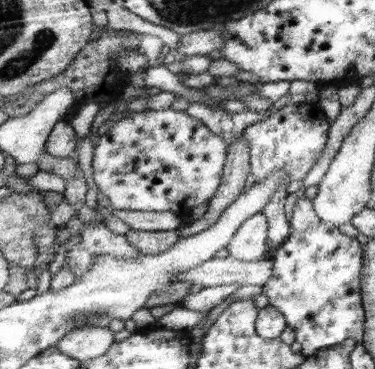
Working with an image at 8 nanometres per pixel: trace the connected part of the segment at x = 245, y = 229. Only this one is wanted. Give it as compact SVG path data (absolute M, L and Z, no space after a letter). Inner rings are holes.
M263 212L253 215L241 225L226 247L229 256L243 261L255 261L267 257L268 221Z

